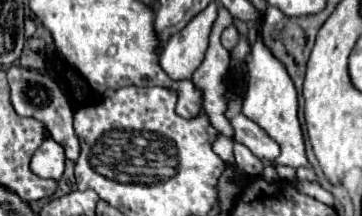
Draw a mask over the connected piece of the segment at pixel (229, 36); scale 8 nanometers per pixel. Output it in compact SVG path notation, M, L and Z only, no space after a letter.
M228 25L228 27L224 29L224 33L222 33L222 45L224 45L228 51L232 51L238 41L240 41L238 29L236 29L234 25Z

